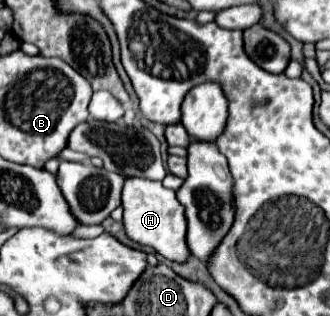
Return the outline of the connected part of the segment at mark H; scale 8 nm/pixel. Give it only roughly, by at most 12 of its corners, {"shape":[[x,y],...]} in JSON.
{"shape":[[125,177],[129,239],[187,261],[187,221],[173,189]]}

